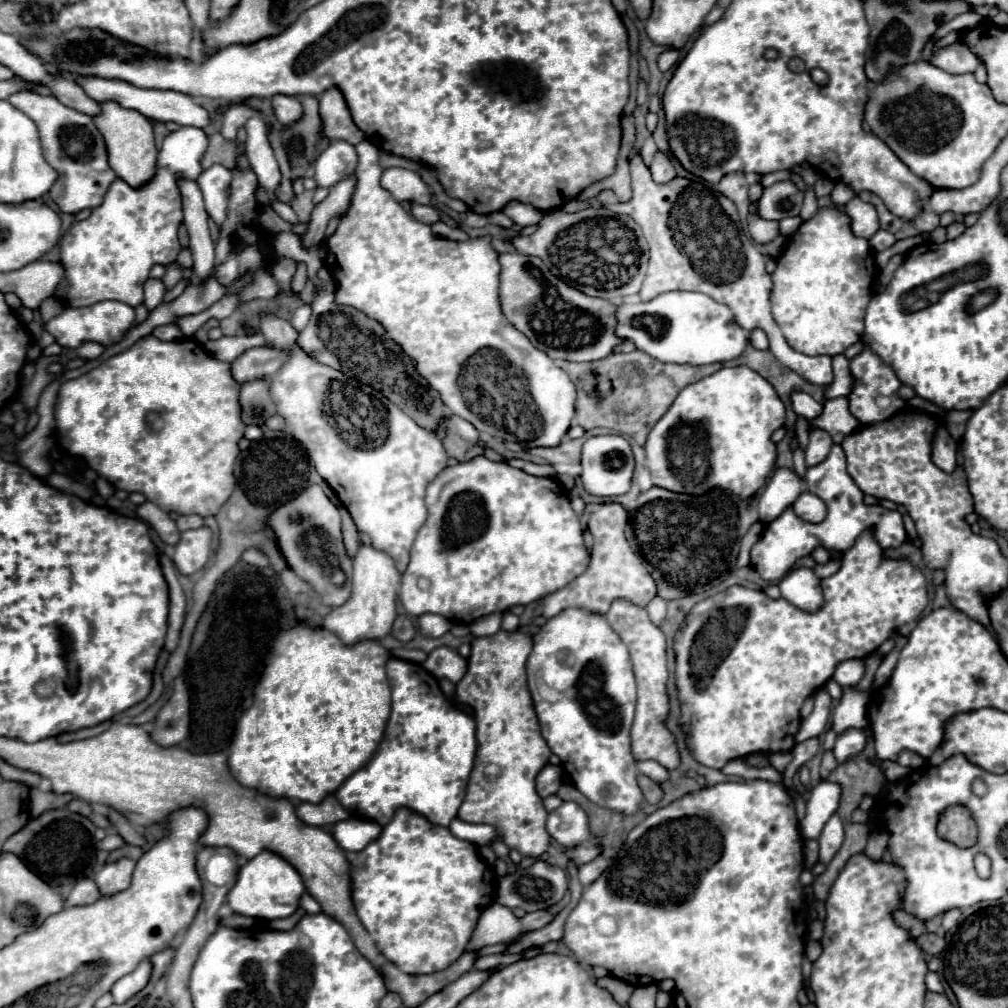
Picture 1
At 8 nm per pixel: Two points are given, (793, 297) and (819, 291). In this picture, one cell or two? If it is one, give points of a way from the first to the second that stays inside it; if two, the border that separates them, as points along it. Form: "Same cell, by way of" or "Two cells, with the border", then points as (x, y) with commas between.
Same cell, by way of (806, 295)

